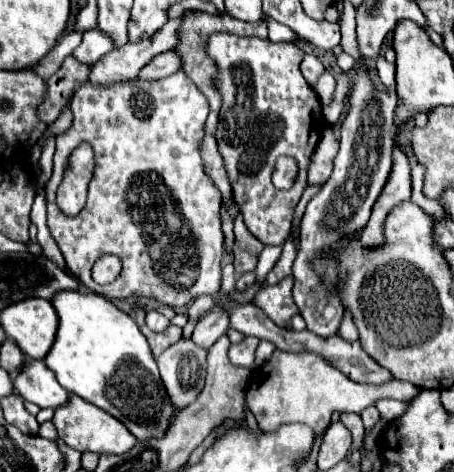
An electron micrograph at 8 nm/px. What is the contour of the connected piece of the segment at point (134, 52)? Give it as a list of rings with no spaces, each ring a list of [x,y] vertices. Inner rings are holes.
[[[182,16],[170,18],[154,36],[138,42],[128,42],[122,48],[108,52],[90,70],[90,84],[110,84],[124,78],[134,78],[160,52],[176,48]]]

